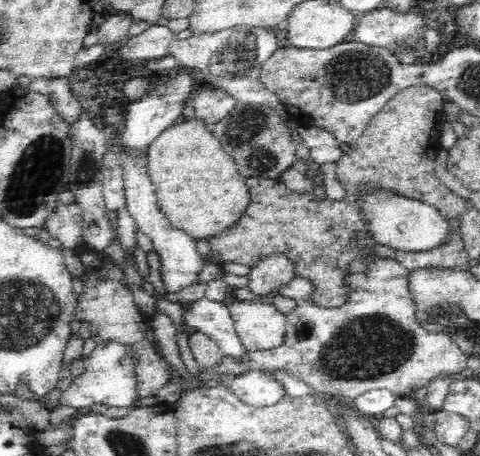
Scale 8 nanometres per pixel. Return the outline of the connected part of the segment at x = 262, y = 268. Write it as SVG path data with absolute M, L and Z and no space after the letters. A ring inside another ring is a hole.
M273 253L263 257L251 267L251 272L247 274L247 287L259 295L266 295L296 276L295 263L289 255Z

